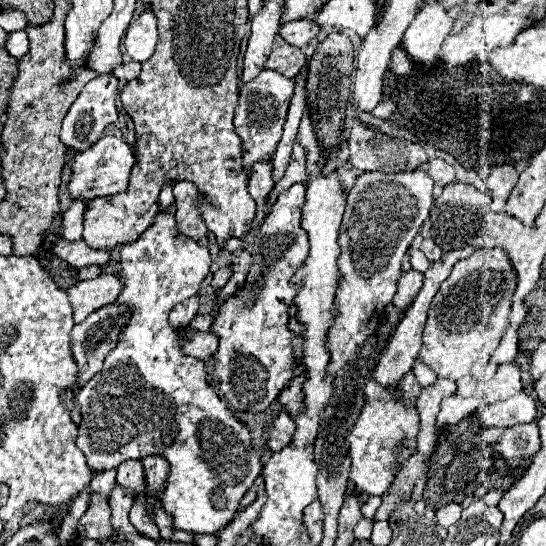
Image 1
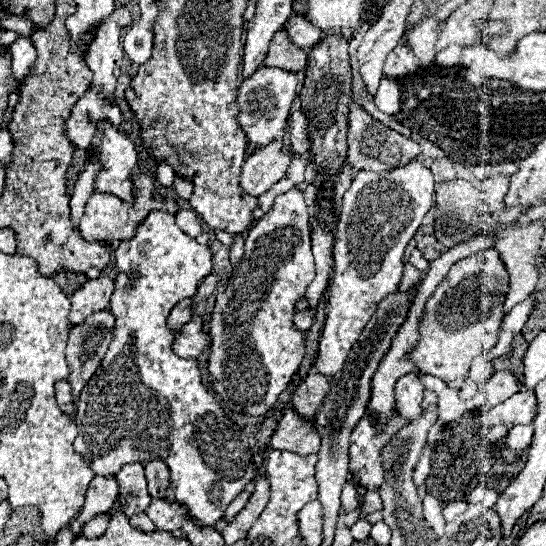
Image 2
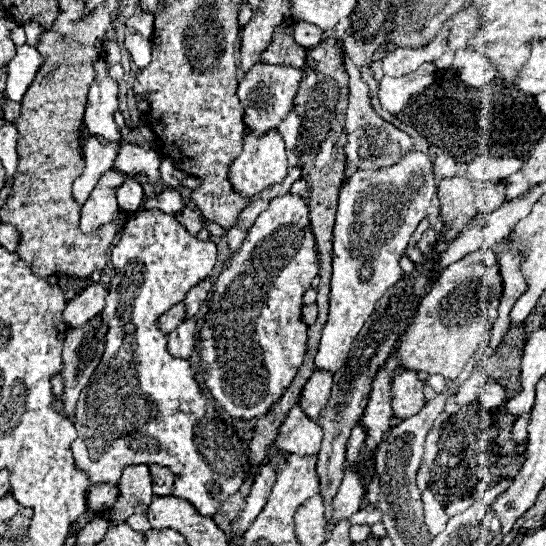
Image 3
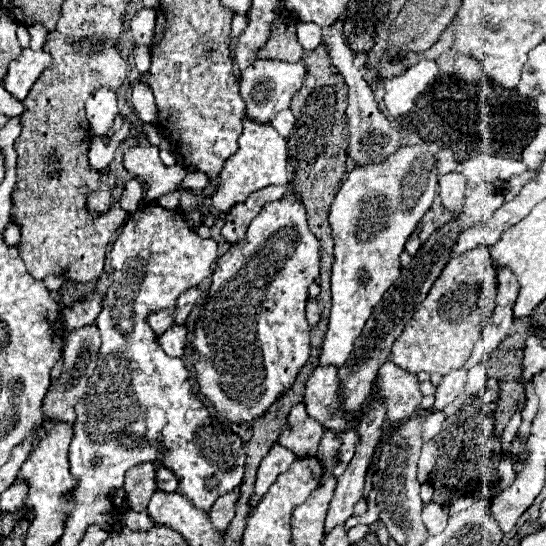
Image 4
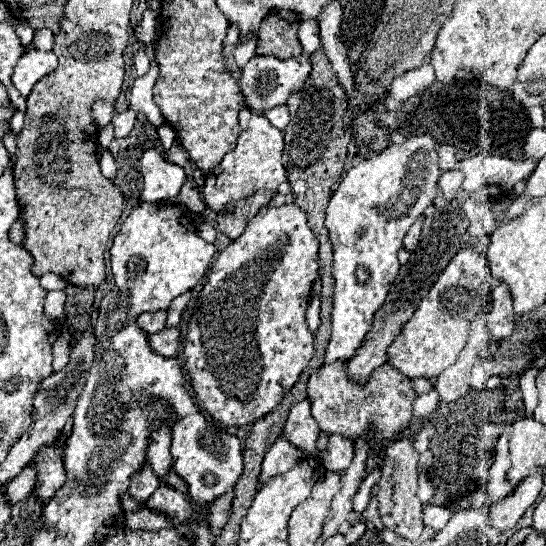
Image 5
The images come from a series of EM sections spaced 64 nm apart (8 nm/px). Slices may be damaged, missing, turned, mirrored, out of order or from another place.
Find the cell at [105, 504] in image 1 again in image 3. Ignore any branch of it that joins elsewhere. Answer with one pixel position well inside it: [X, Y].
[96, 530]

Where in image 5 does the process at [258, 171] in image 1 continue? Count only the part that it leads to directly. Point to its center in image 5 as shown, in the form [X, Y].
[255, 164]

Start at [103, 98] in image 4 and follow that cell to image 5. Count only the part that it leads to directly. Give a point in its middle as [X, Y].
[104, 112]

